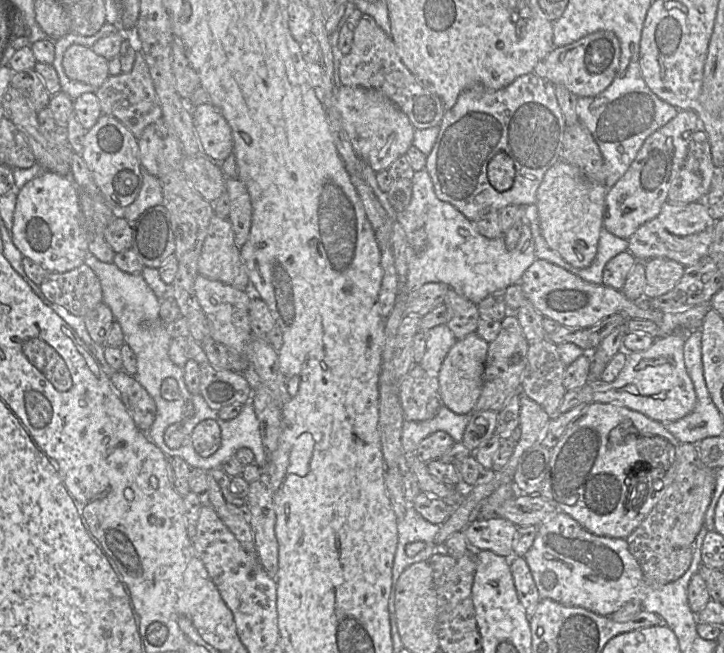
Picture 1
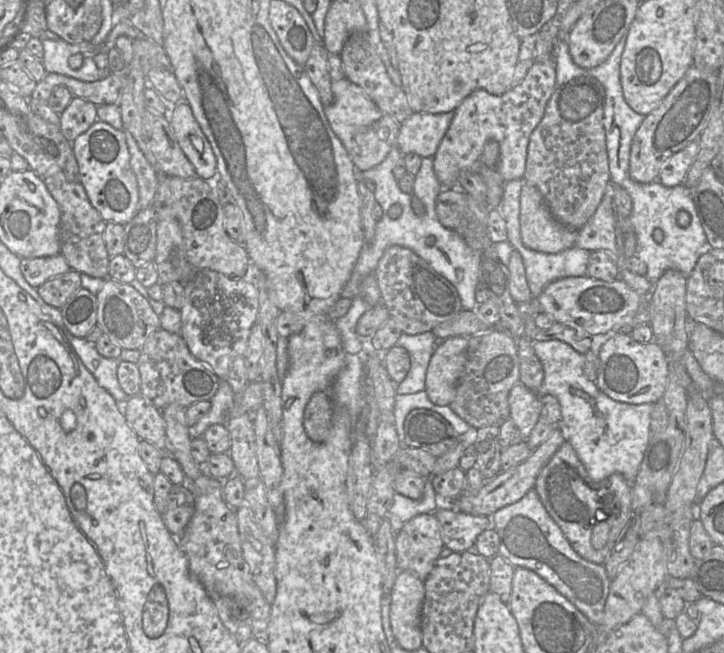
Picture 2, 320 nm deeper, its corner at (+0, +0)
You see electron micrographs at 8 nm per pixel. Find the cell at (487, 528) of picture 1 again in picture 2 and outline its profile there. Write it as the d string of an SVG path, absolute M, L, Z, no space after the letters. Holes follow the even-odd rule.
M441 501L433 512L440 524L445 547L453 552L474 549L476 539L486 529L494 528L493 515L473 515L455 509L455 501Z

